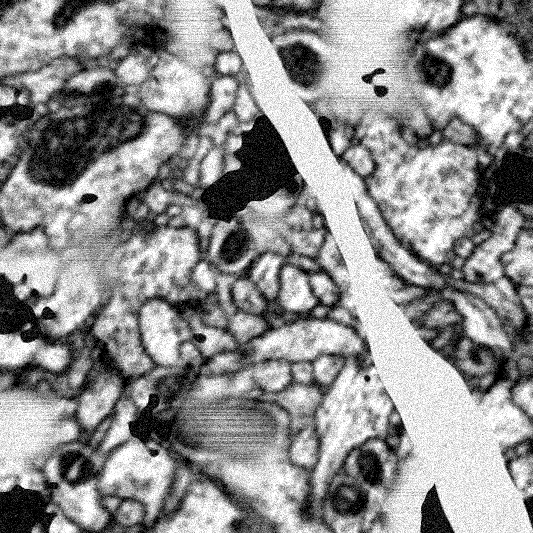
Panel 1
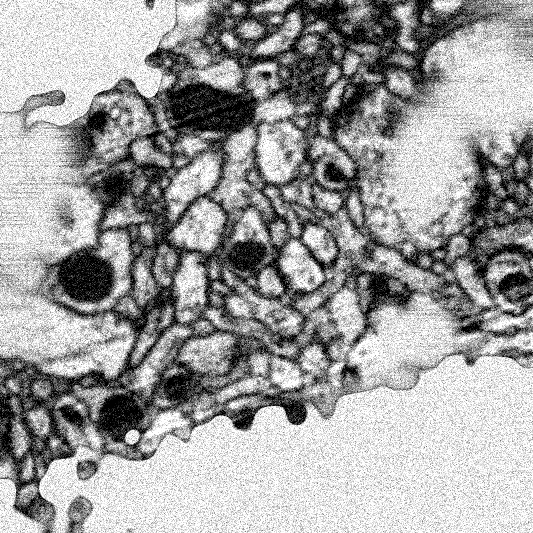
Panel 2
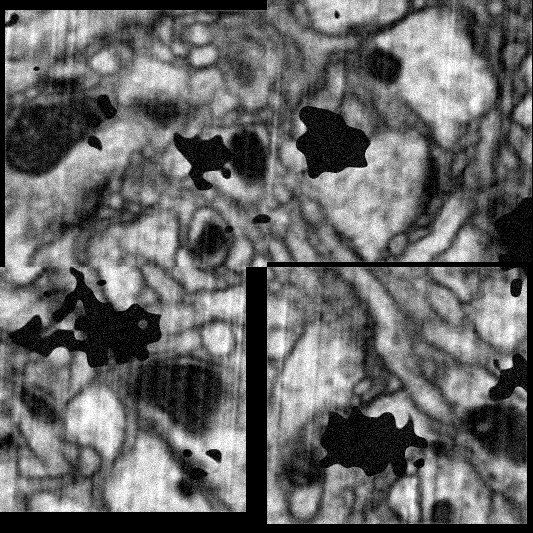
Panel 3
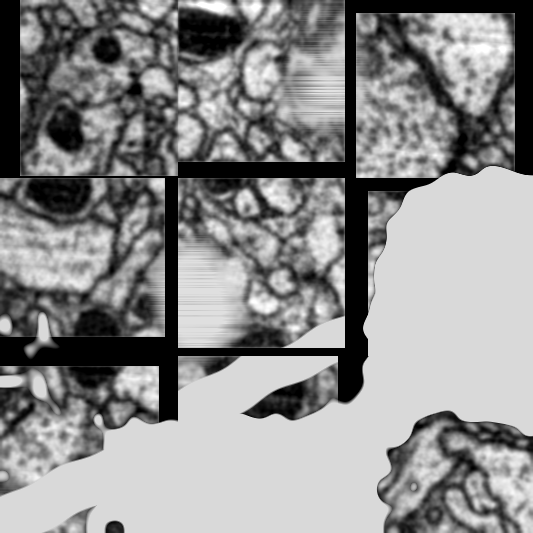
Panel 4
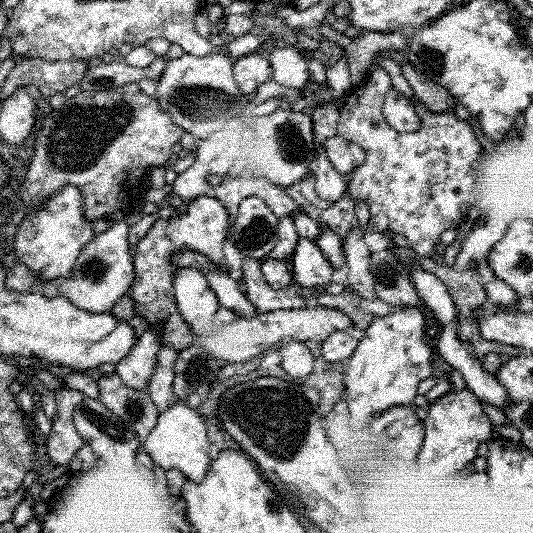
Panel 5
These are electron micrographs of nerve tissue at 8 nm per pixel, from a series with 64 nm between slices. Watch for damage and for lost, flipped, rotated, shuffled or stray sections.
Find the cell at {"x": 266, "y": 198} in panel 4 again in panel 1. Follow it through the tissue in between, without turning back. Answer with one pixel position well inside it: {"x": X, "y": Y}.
{"x": 295, "y": 298}

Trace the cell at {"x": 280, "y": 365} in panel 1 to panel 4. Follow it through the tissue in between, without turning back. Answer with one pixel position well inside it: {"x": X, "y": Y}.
{"x": 262, "y": 301}

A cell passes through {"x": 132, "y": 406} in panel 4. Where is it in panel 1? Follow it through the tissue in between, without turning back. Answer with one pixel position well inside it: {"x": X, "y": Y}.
{"x": 130, "y": 514}

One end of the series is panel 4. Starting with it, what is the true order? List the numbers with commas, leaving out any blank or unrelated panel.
4, 2, 5, 3, 1

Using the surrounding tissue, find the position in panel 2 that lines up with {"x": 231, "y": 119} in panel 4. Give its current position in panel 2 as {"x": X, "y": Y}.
{"x": 251, "y": 200}

